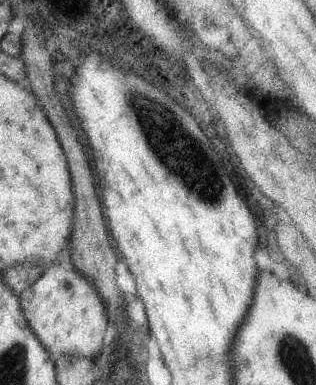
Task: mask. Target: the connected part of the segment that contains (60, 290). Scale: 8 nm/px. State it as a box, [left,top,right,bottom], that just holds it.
[18,262,107,358]

